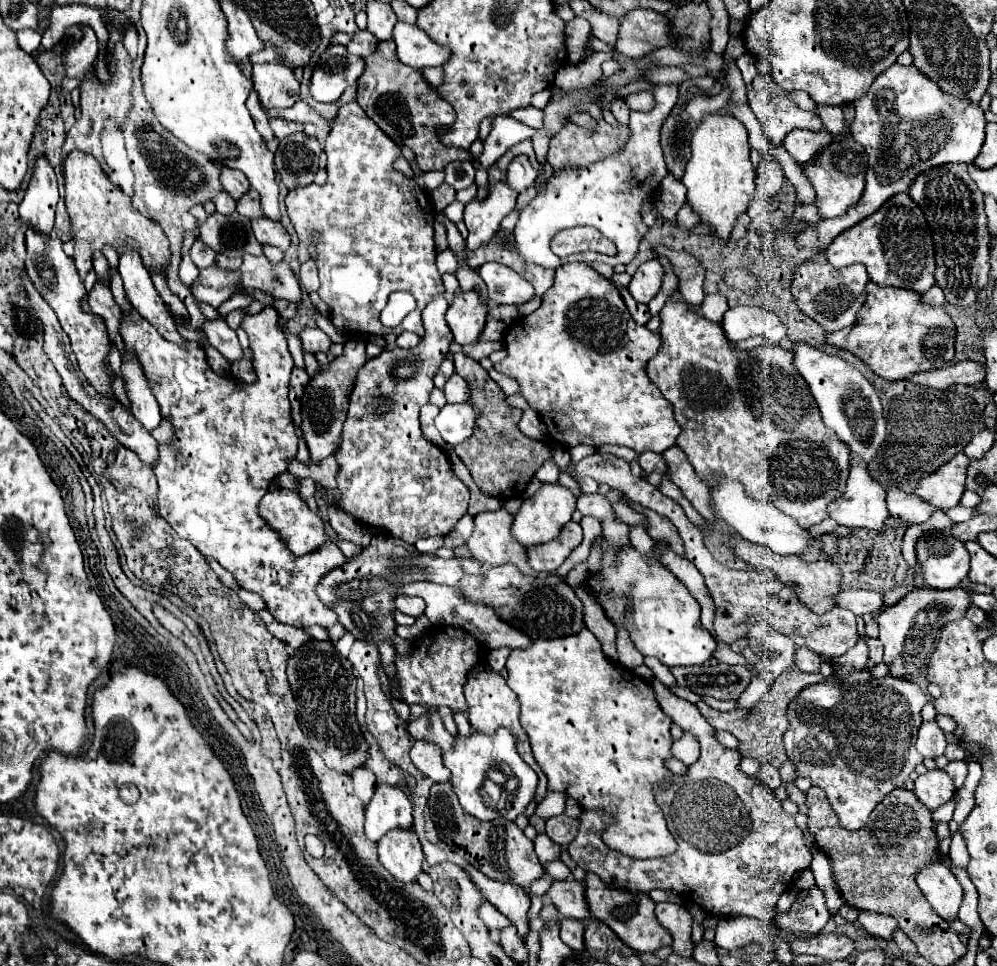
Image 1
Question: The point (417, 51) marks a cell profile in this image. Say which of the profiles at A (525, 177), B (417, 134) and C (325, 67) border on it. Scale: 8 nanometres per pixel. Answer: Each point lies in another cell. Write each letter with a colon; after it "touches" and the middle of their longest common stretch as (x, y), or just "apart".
A: apart
B: touches (400, 60)
C: apart

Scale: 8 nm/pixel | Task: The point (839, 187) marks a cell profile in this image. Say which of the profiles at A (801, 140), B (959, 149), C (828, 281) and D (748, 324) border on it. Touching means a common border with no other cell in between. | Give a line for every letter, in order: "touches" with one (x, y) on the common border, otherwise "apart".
A: touches (822, 148)
B: touches (865, 177)
C: apart
D: apart

